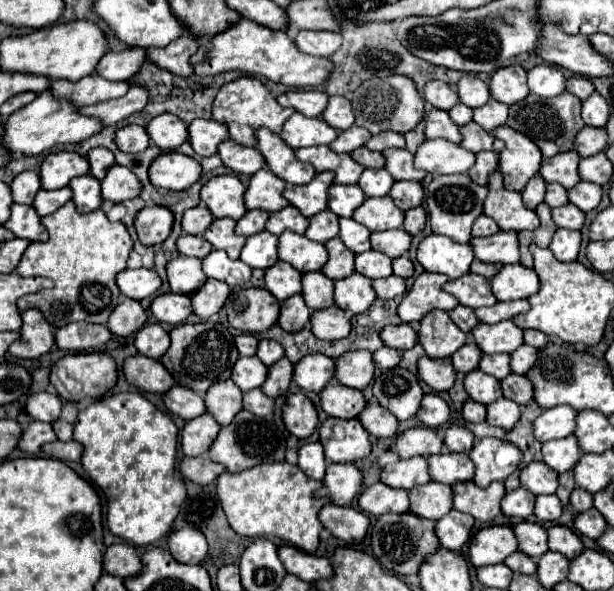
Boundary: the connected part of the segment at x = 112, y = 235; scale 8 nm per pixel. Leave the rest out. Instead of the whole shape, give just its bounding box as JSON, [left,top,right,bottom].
[16,201,132,329]

